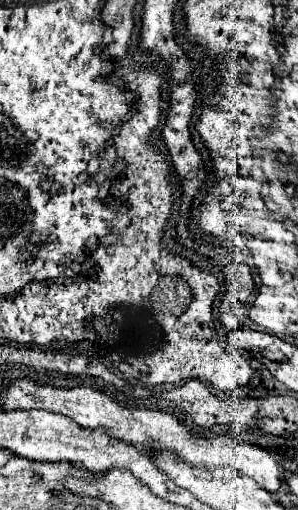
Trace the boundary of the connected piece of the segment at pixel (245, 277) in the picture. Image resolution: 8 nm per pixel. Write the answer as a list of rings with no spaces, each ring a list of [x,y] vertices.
[[[227,261],[223,267],[223,275],[227,281],[227,293],[225,299],[235,305],[235,303],[247,303],[253,291],[253,279],[251,279],[251,269],[245,265],[235,265]]]

